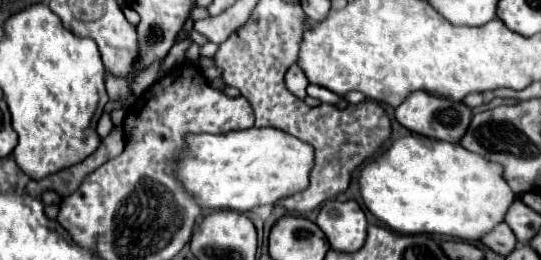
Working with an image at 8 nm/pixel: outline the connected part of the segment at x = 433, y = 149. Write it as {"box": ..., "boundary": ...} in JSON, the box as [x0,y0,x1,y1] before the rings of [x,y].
{"box":[357,135,515,241],"boundary":[[[409,135],[391,141],[387,151],[359,167],[357,183],[365,207],[393,231],[407,235],[437,233],[465,241],[477,241],[497,223],[501,223],[509,201],[515,199],[515,193],[509,189],[509,185],[501,181],[501,165],[493,165],[491,161],[477,157],[477,153],[461,149],[459,143],[427,139],[423,135]]]}

